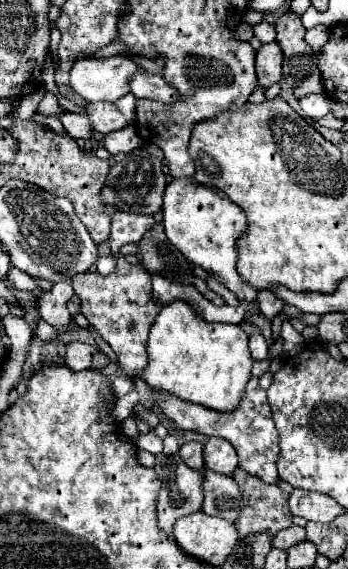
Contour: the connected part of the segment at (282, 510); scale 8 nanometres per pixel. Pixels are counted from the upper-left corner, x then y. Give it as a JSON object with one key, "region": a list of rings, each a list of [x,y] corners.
{"region":[[[236,468],[232,478],[240,486],[244,498],[242,518],[238,518],[236,524],[240,536],[254,532],[276,534],[278,530],[292,526],[292,514],[286,506],[286,492],[282,492],[276,484],[262,482],[258,476],[252,476],[242,468]]]}

